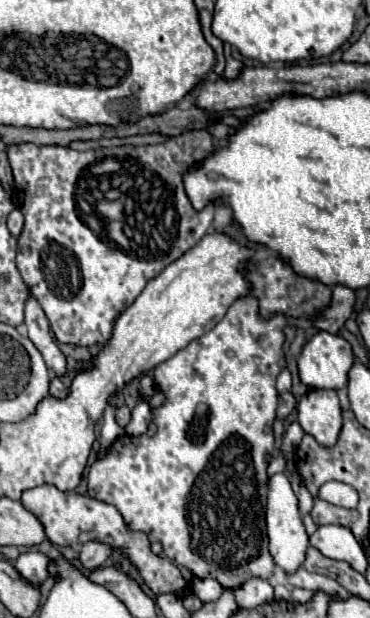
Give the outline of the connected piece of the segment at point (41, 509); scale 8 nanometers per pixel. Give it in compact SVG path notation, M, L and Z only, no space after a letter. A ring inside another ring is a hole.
M40 485L40 487L28 489L22 495L22 503L44 523L50 543L66 547L66 545L84 545L88 541L100 541L100 543L108 545L110 549L122 549L126 553L126 557L134 563L140 577L152 589L154 595L162 595L162 593L174 593L180 597L182 597L182 593L190 595L190 585L182 577L180 569L168 557L154 555L150 551L148 535L142 531L128 529L122 515L118 513L118 509L114 509L114 505L94 501L92 497L76 495L72 491L62 493L62 491L54 489L54 485Z

